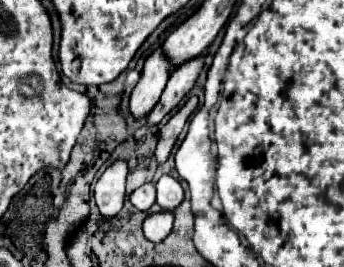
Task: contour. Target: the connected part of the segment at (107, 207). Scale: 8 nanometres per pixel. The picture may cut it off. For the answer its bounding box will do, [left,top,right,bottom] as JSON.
[94,160,128,218]

